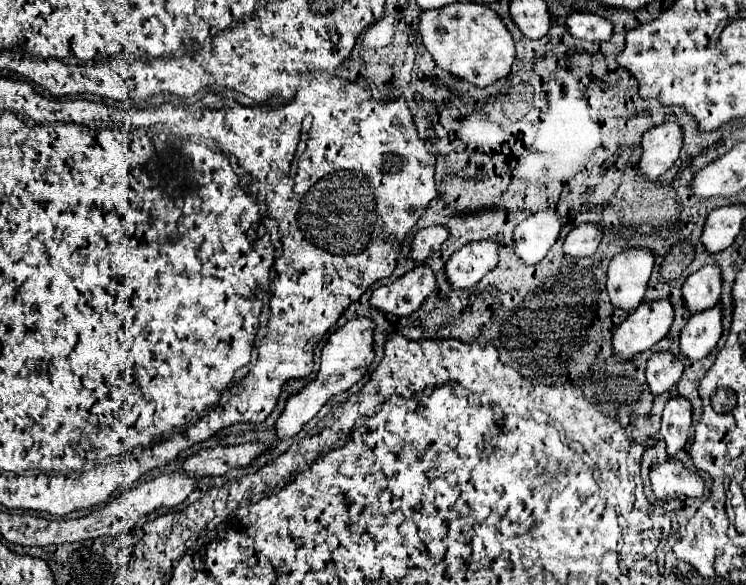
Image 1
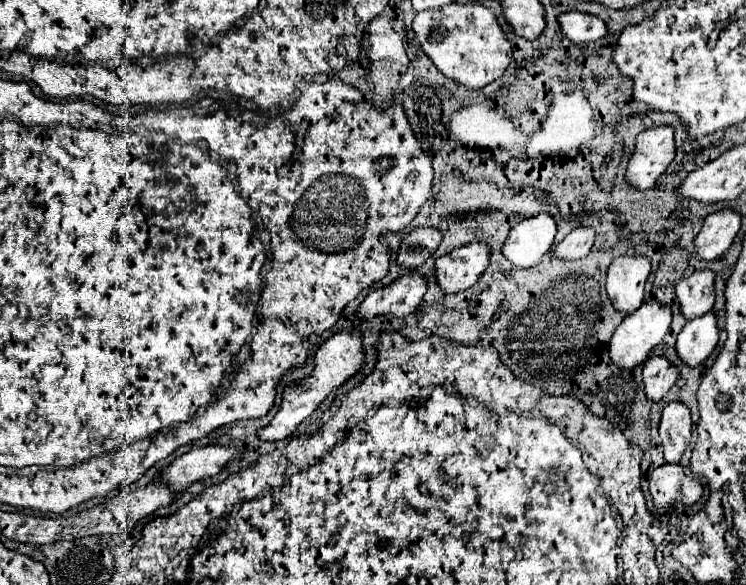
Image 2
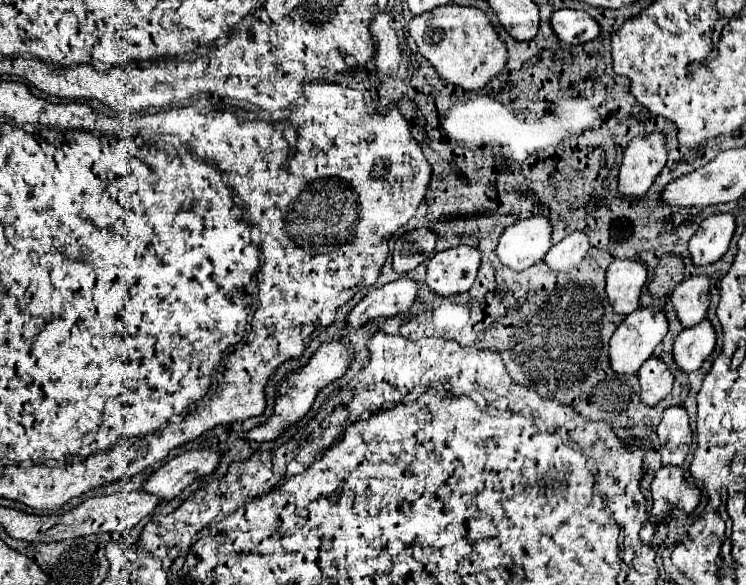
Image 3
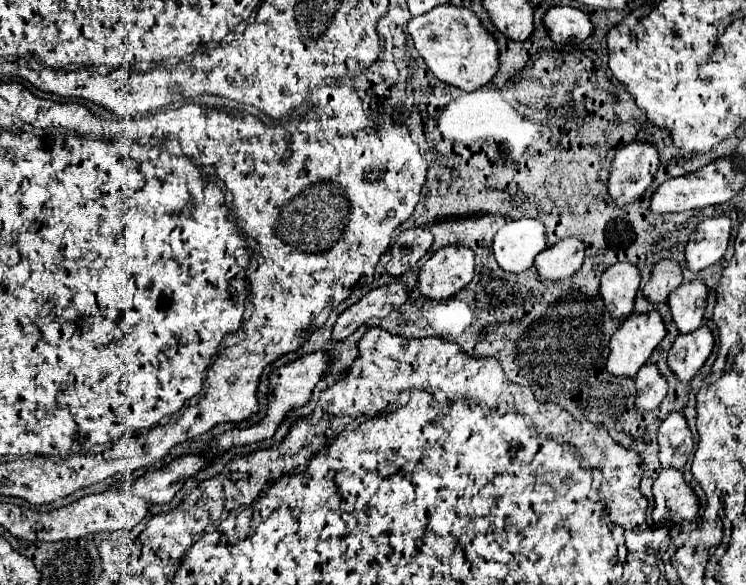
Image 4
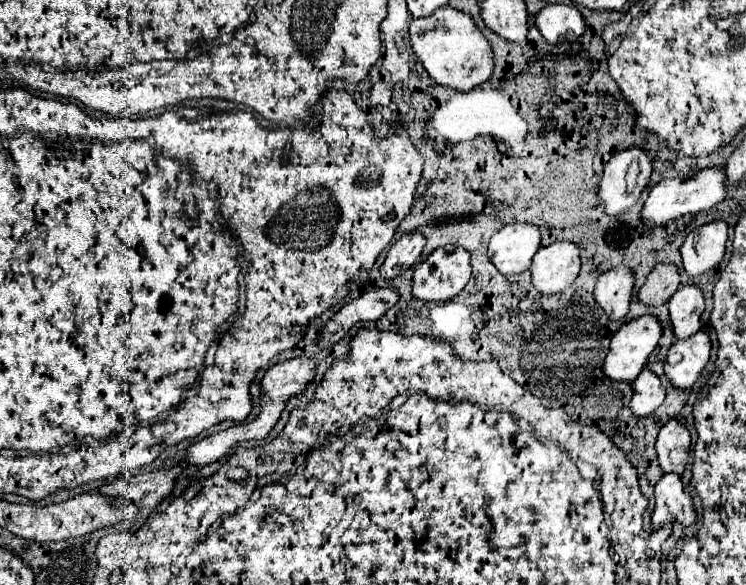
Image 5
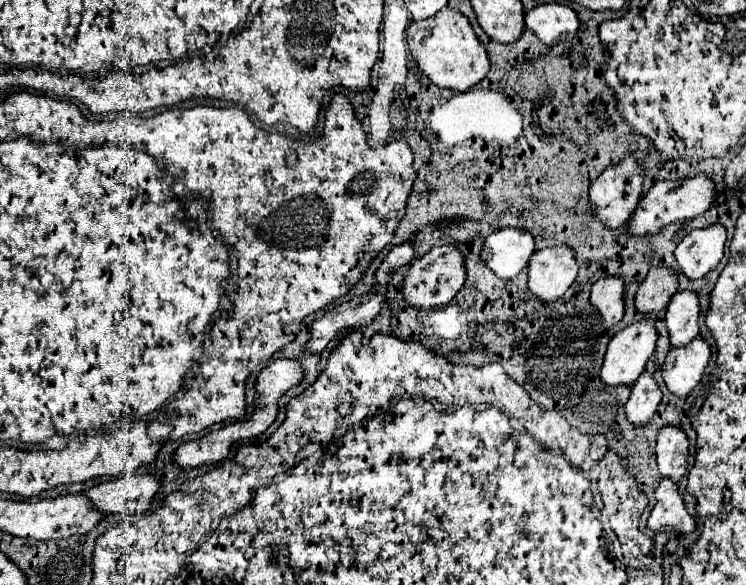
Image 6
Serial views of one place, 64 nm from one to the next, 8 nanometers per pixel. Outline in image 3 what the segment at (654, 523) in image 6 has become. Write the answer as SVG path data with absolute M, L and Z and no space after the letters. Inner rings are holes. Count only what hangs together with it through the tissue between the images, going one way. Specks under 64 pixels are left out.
M662 466L652 480L652 514L664 514L672 508L680 508L686 514L692 514L700 504L700 490L686 482L680 466Z

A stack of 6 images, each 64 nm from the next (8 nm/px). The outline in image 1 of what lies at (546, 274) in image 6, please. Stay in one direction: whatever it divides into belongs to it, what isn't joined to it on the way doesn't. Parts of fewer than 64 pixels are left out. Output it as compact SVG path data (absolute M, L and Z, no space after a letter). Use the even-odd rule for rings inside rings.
M582 224L566 236L562 250L564 250L564 254L574 256L574 258L592 256L596 252L600 240L602 240L602 230L596 224Z

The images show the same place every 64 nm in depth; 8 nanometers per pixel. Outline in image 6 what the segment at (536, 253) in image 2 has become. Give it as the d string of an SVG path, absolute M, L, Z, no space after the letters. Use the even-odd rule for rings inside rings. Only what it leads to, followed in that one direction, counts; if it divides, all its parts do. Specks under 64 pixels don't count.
M506 226L484 240L480 256L484 258L484 266L488 266L498 278L510 280L528 266L534 250L532 234Z

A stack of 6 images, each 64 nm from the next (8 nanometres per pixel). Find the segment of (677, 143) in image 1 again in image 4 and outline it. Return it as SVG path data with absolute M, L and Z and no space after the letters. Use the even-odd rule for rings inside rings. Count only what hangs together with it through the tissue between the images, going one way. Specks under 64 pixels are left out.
M632 142L618 150L610 162L608 194L616 206L624 206L642 198L658 170L658 152L644 142Z

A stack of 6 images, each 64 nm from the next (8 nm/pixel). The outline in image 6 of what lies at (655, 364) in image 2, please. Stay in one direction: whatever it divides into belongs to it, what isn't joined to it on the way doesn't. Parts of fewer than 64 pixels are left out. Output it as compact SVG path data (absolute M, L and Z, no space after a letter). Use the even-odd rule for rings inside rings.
M648 372L640 374L640 378L632 386L632 394L626 402L628 422L632 422L634 426L648 424L652 420L652 416L656 414L660 400L662 400L662 392L660 392L658 384L654 382L654 378Z

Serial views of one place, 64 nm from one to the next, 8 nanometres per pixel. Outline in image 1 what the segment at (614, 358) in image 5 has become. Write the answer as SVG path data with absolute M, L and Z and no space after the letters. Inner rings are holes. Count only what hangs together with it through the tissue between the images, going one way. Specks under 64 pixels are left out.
M670 300L642 302L630 316L614 330L612 348L620 362L630 362L638 354L660 342L674 320Z

